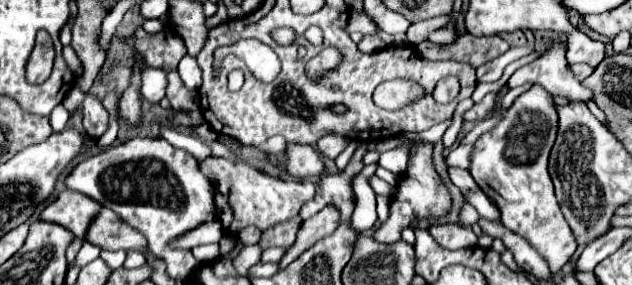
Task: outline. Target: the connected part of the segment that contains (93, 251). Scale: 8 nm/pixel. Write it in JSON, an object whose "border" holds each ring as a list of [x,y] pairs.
{"border":[[[86,241],[86,243],[82,245],[82,249],[80,249],[80,253],[78,253],[78,257],[76,257],[74,265],[84,267],[84,265],[88,265],[90,261],[98,259],[98,257],[100,257],[100,253],[102,253],[102,249],[100,249],[98,245],[92,245],[92,243],[88,243],[88,241]]]}

